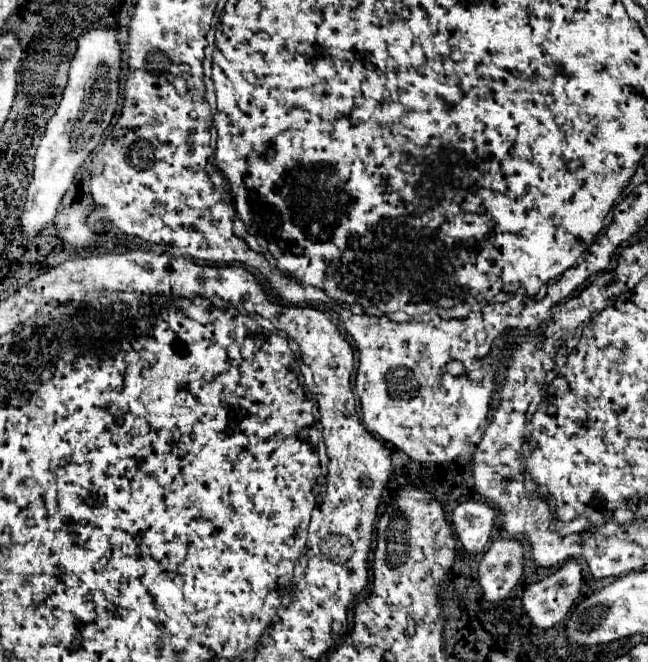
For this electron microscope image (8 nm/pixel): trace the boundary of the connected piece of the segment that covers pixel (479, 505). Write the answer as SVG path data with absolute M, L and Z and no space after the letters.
M463 501L453 511L453 527L459 541L469 553L483 551L495 527L495 509L485 501Z

